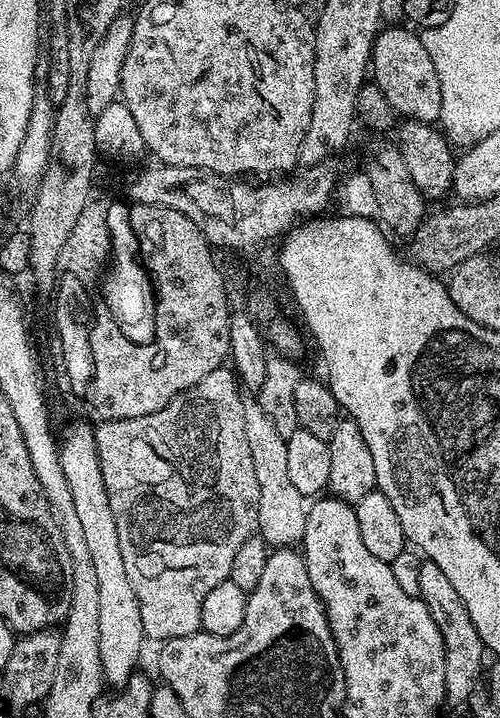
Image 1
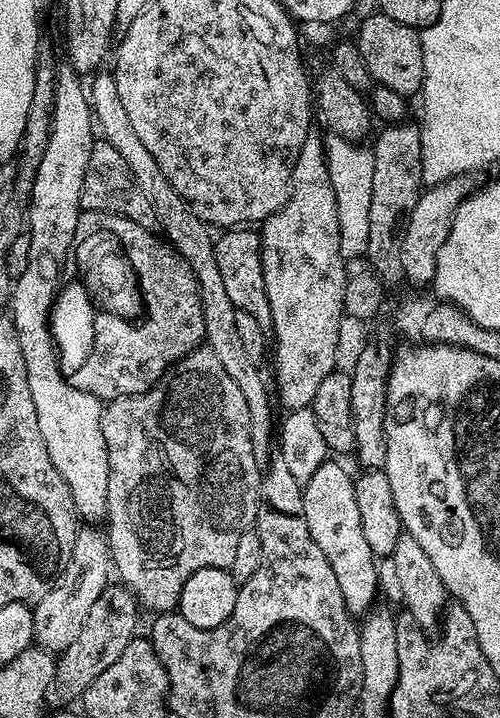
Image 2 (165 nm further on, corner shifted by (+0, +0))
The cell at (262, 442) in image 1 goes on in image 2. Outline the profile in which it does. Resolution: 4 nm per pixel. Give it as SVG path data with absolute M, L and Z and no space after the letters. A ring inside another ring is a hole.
M97 71L91 77L92 88L87 89L88 102L92 106L92 114L94 117L95 127L98 129L99 135L106 142L110 143L118 150L119 154L126 160L126 164L133 172L134 178L138 182L138 186L142 188L146 197L150 198L153 203L154 214L157 215L157 225L162 229L163 235L169 244L176 249L177 254L188 263L190 270L196 279L196 285L200 291L200 305L202 306L202 318L204 319L204 340L206 347L214 350L214 354L218 354L218 362L222 362L222 366L226 370L226 374L230 374L230 378L234 378L238 390L242 390L242 394L246 397L246 406L250 410L250 442L254 446L254 458L257 462L264 462L269 459L268 451L274 448L274 420L272 424L272 404L274 408L274 400L270 395L270 388L264 385L264 376L261 365L250 362L250 358L246 355L246 350L242 347L242 341L239 338L238 330L234 327L234 314L236 308L230 302L230 298L226 295L226 285L222 283L222 274L218 271L218 258L216 257L216 246L214 236L211 236L209 225L200 220L192 213L188 203L178 194L178 190L174 190L174 186L170 186L170 182L166 182L166 178L162 174L162 170L158 170L158 162L154 162L154 154L150 154L150 150L146 150L146 146L142 146L142 141L138 139L138 133L130 126L130 117L126 114L126 109L122 106L122 98L118 98L118 82L115 75L111 71Z

